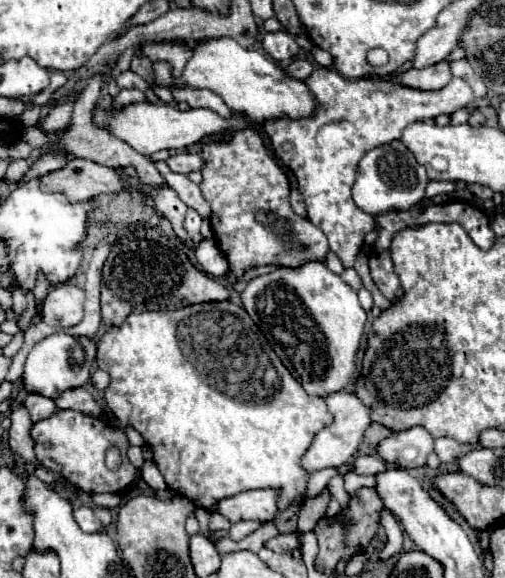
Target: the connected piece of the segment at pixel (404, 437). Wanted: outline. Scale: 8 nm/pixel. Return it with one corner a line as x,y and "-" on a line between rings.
413,427
407,431
397,431
391,437
383,439
379,443
379,455
383,461
387,461
393,467
401,467
401,469
413,469
413,467
423,467
427,461
427,455
433,451
433,437
429,431
421,429
421,427

